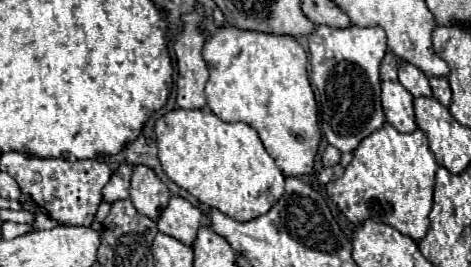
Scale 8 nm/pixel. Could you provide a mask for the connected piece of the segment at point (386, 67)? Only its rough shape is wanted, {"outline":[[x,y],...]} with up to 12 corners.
{"outline":[[387,51],[381,61],[381,79],[397,81],[397,57]]}

